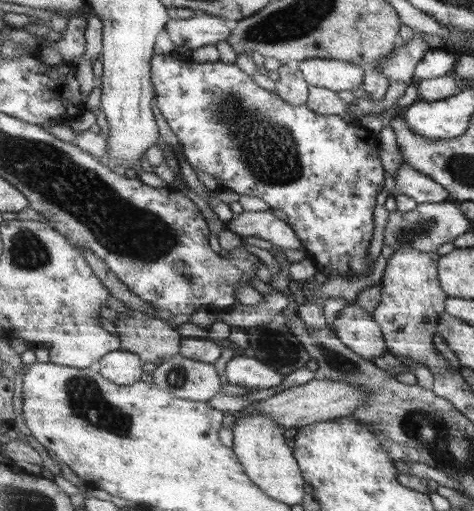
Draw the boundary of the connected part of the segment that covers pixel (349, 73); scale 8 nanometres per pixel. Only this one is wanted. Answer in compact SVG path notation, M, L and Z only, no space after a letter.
M311 59L300 63L300 68L311 86L335 92L362 89L366 67L333 59Z

